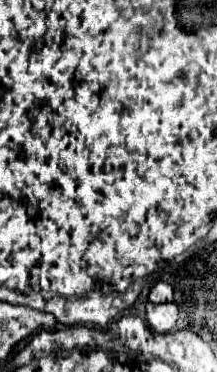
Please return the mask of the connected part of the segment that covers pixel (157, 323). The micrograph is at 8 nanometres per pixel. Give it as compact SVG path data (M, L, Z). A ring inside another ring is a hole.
M146 303L146 319L154 331L168 333L178 321L178 307L176 303Z

